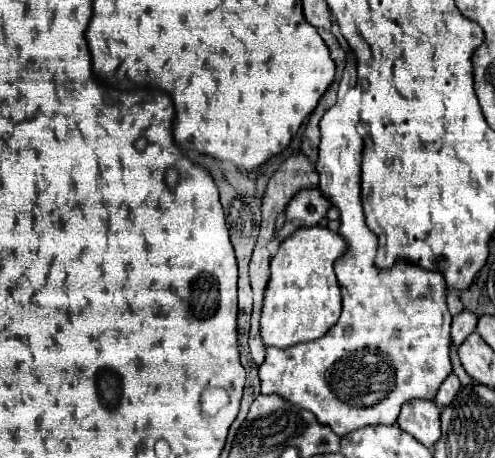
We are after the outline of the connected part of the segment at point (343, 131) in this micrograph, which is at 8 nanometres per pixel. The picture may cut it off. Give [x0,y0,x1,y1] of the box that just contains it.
[260,52,454,436]

